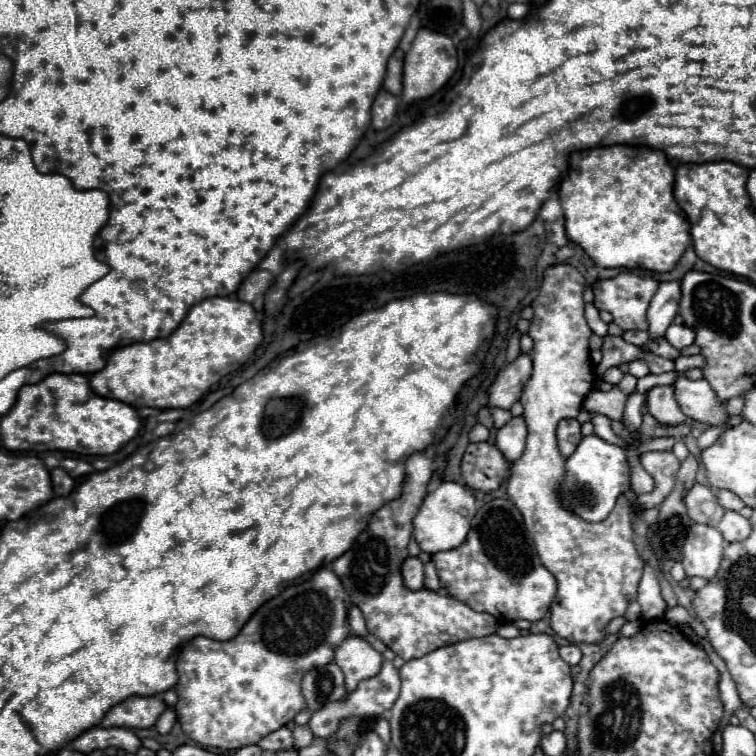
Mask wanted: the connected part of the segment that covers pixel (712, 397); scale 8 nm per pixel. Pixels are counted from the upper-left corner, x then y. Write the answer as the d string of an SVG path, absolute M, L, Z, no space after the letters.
M685 376L677 378L675 398L687 418L707 426L719 426L729 418L727 402L719 400L705 380L689 380Z

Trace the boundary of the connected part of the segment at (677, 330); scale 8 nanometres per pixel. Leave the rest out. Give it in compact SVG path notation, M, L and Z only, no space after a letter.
M671 324L671 326L667 328L667 332L665 332L665 340L667 340L673 348L681 350L681 348L693 344L693 330L689 330L689 326L685 326L685 324L679 324L679 326L677 326L677 324Z

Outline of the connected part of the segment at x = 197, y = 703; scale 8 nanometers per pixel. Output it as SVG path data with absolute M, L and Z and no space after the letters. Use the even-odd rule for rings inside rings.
M319 568L309 580L293 584L285 588L279 596L265 602L247 620L247 624L235 638L219 642L205 636L197 636L187 642L175 662L179 674L179 682L175 686L175 692L179 696L175 712L183 732L205 748L237 750L249 744L257 744L267 734L291 722L301 710L307 708L307 702L301 694L301 678L309 670L333 662L335 648L351 634L345 596L345 588L341 580L333 574L333 570Z

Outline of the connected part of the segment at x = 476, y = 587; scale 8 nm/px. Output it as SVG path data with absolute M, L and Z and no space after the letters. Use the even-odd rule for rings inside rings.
M501 498L485 502L471 520L467 536L463 546L433 554L441 586L445 586L451 596L458 591L462 602L478 612L493 614L499 622L541 620L555 598L557 580L541 564L517 506Z

